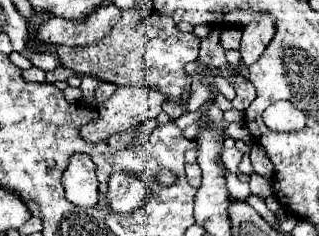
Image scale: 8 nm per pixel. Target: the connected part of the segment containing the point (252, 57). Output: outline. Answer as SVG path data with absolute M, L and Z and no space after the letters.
M270 16L254 18L244 30L242 30L242 44L240 44L240 56L246 66L254 64L262 52L266 50L268 42L274 36L274 20Z

